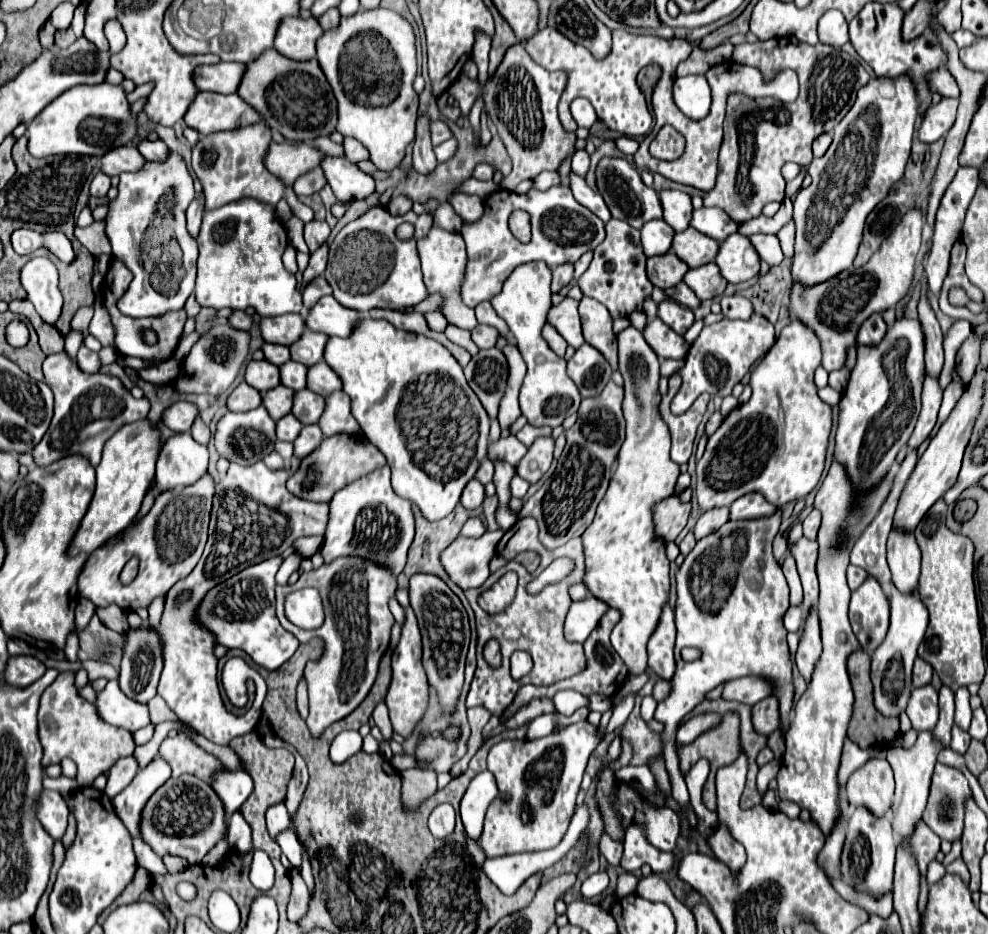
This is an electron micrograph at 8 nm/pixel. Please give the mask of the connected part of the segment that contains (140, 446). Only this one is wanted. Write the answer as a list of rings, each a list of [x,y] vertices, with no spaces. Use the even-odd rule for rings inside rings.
[[[145,420],[133,422],[117,430],[105,446],[103,446],[103,458],[97,466],[97,488],[93,494],[93,500],[87,508],[85,518],[81,520],[71,544],[69,554],[85,554],[89,556],[93,550],[103,546],[107,540],[117,536],[125,526],[129,526],[135,518],[135,514],[141,508],[141,502],[147,494],[147,488],[151,484],[153,466],[157,462],[157,450],[161,448],[159,432],[153,424]]]

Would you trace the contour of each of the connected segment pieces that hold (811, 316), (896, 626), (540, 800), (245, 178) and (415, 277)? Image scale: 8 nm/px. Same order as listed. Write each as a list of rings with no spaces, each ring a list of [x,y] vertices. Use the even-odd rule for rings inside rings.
[[[913,206],[865,266],[857,270],[845,270],[837,278],[831,278],[821,286],[811,286],[809,290],[805,290],[803,286],[791,288],[789,310],[801,322],[807,322],[809,328],[819,336],[823,346],[823,368],[827,372],[845,366],[847,346],[855,344],[859,326],[873,312],[883,312],[895,306],[907,294],[915,272],[915,258],[921,246],[921,228],[923,212],[919,206]]]
[[[891,588],[891,624],[885,640],[877,646],[877,650],[871,656],[871,682],[873,682],[873,700],[879,714],[887,718],[899,718],[905,708],[907,700],[911,696],[911,668],[917,658],[917,648],[925,636],[927,628],[927,610],[923,602],[917,598],[917,592],[909,598],[903,594],[895,594]]]
[[[635,694],[617,702],[603,734],[597,726],[583,720],[535,740],[501,740],[489,750],[487,770],[495,776],[499,790],[511,794],[511,802],[495,798],[487,810],[481,846],[489,858],[517,854],[519,850],[549,850],[561,842],[575,812],[575,798],[591,752],[605,734],[625,724],[633,710],[633,700]]]
[[[255,122],[239,130],[223,130],[199,136],[199,142],[193,146],[191,168],[203,186],[205,206],[217,208],[247,196],[257,198],[261,202],[271,202],[275,206],[279,200],[285,198],[293,216],[301,218],[303,222],[311,222],[313,210],[297,200],[297,194],[293,192],[291,186],[285,186],[285,182],[279,176],[271,174],[265,168],[265,156],[269,152],[269,144],[271,144],[271,130],[263,122]]]
[[[375,206],[339,230],[339,234],[329,246],[329,262],[323,276],[327,278],[329,286],[333,286],[333,296],[341,306],[357,310],[357,312],[369,312],[373,308],[405,310],[405,308],[417,306],[419,302],[427,298],[415,240],[413,238],[399,240],[395,234],[397,226],[403,222],[413,224],[415,228],[413,238],[423,238],[429,232],[431,216],[427,212],[421,216],[417,216],[415,212],[393,216],[383,206]],[[381,262],[393,264],[383,284],[381,284]]]

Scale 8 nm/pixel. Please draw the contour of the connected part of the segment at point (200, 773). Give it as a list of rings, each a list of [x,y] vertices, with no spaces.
[[[181,732],[175,738],[165,738],[159,748],[159,754],[171,764],[173,778],[179,778],[181,774],[193,774],[209,782],[209,774],[213,774],[217,766],[223,766],[215,756],[207,754]]]

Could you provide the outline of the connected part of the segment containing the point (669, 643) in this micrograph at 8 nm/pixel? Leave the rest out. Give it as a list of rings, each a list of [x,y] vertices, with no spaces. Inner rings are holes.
[[[669,604],[663,606],[659,616],[659,624],[649,638],[647,644],[647,668],[649,672],[657,674],[663,680],[671,680],[675,674],[675,658],[673,658],[673,644],[675,644],[675,622],[673,622],[673,608]]]

